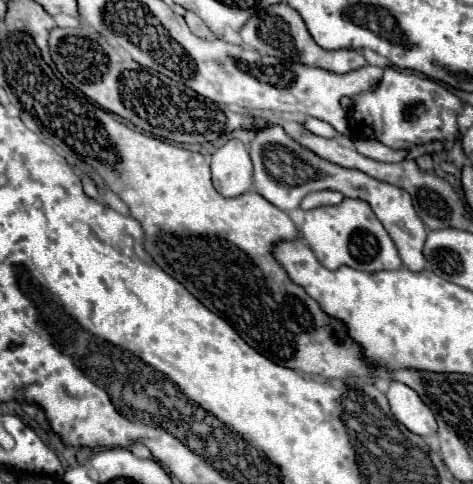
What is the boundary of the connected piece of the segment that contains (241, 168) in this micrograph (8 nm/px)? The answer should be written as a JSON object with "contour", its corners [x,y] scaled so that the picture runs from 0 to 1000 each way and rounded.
{"contour":[[[486,287],[448,320],[448,378],[474,407],[503,407],[533,390],[533,333],[512,291]]]}

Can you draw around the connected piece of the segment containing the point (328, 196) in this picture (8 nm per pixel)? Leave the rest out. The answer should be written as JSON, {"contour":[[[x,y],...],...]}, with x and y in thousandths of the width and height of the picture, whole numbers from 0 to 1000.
{"contour":[[[685,390],[685,395],[664,395],[664,399],[651,399],[651,407],[643,407],[638,415],[638,432],[664,432],[664,428],[677,428],[677,424],[710,424],[727,411],[723,399],[710,399],[710,395],[698,395],[698,390]]]}

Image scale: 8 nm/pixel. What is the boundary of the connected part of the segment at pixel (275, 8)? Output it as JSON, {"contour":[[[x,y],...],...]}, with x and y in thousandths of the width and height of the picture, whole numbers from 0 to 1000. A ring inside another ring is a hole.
{"contour":[[[605,2],[571,10],[567,19],[533,31],[524,39],[524,48],[507,60],[507,72],[512,72],[512,85],[520,93],[537,97],[554,114],[575,114],[575,118],[588,118],[596,126],[638,130],[651,138],[677,138],[677,143],[689,143],[698,151],[740,151],[740,147],[753,147],[770,134],[778,134],[761,105],[744,105],[744,101],[689,105],[677,93],[668,93],[668,85],[655,76],[655,68],[647,60],[634,27],[622,23]]]}

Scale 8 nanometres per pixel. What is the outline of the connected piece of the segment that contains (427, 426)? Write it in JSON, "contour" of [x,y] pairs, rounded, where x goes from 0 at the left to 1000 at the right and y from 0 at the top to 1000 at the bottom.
{"contour":[[[825,787],[825,804],[816,816],[833,862],[854,874],[871,895],[892,903],[922,895],[922,866],[909,841],[896,837],[875,804],[846,787]]]}

